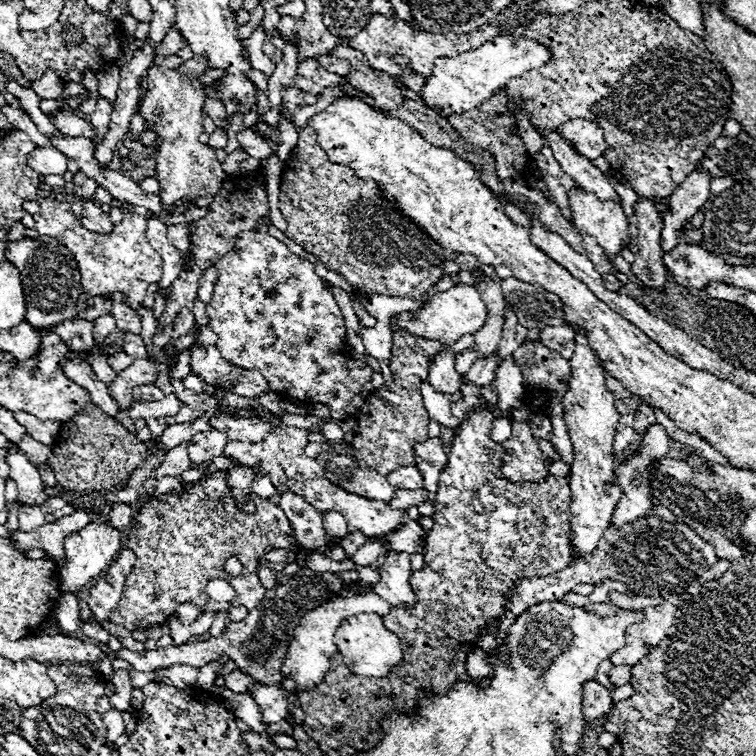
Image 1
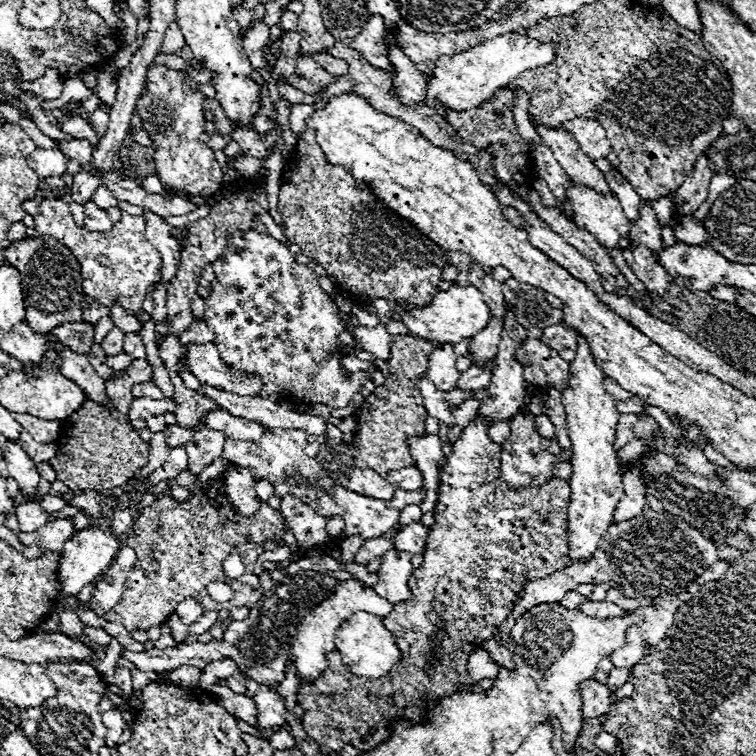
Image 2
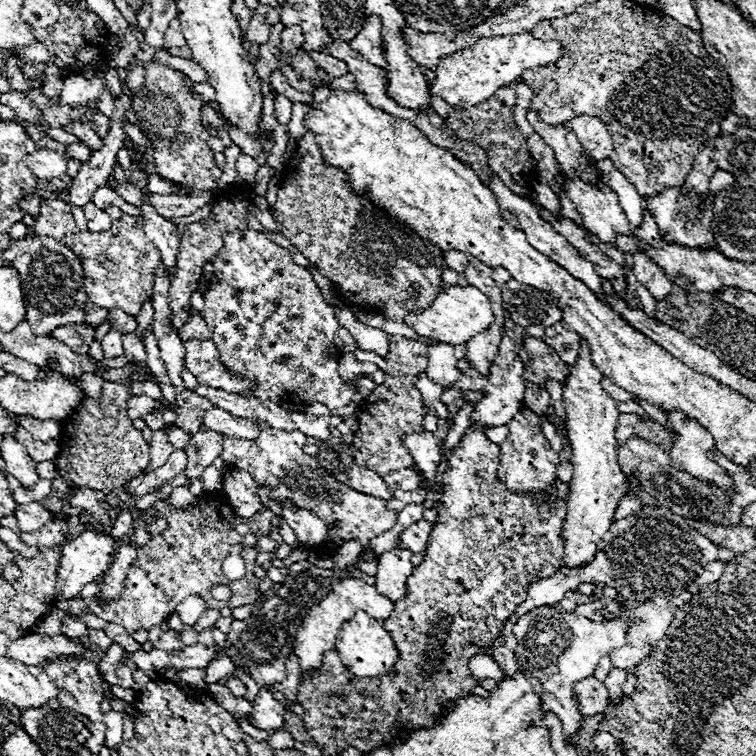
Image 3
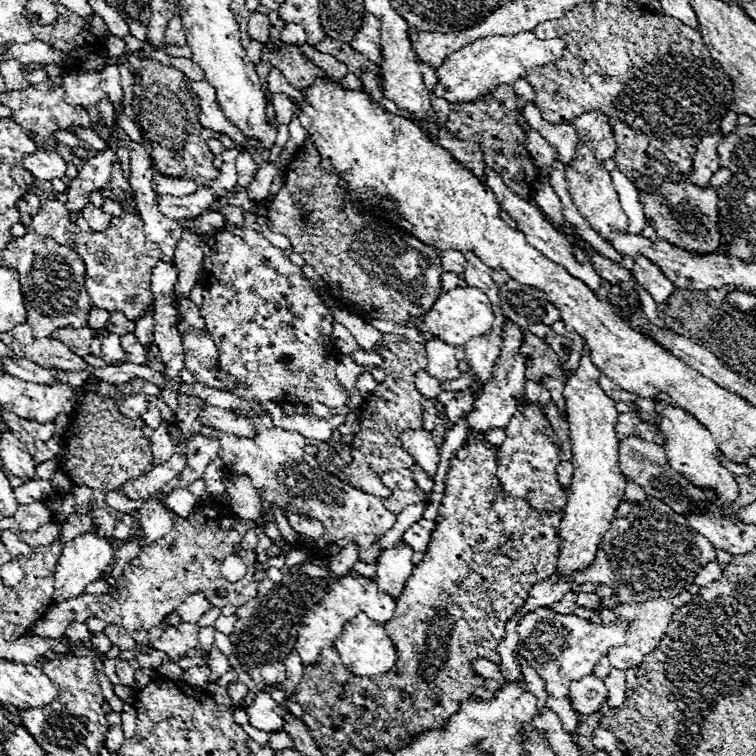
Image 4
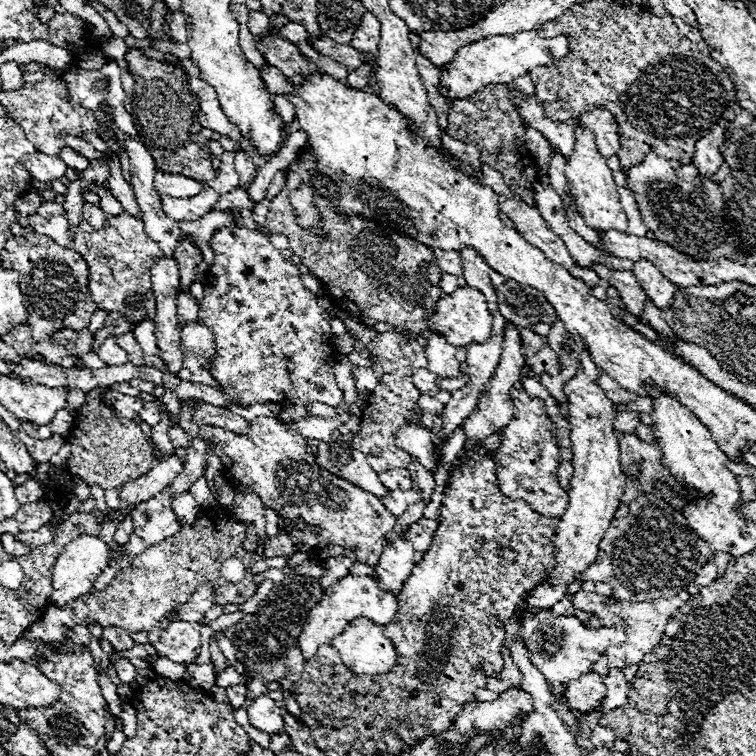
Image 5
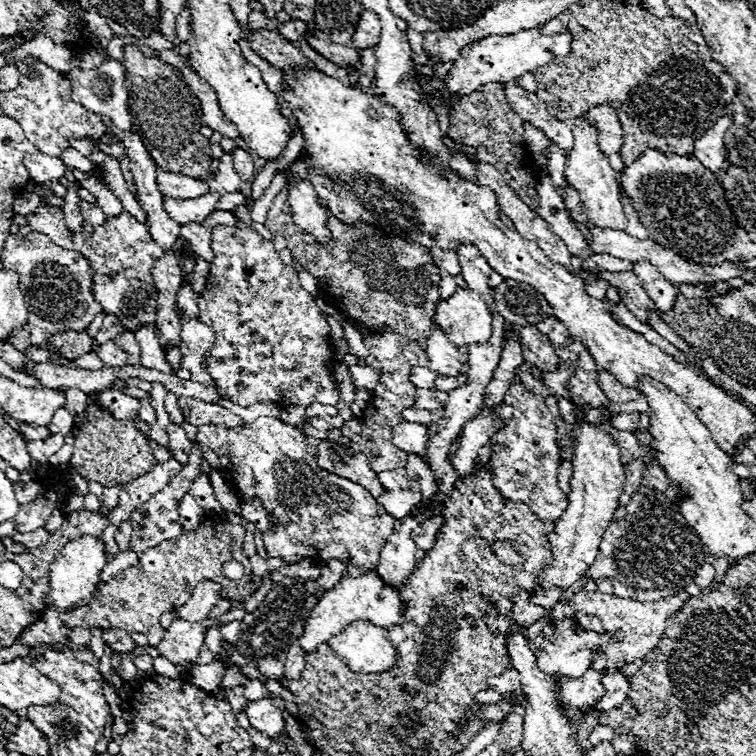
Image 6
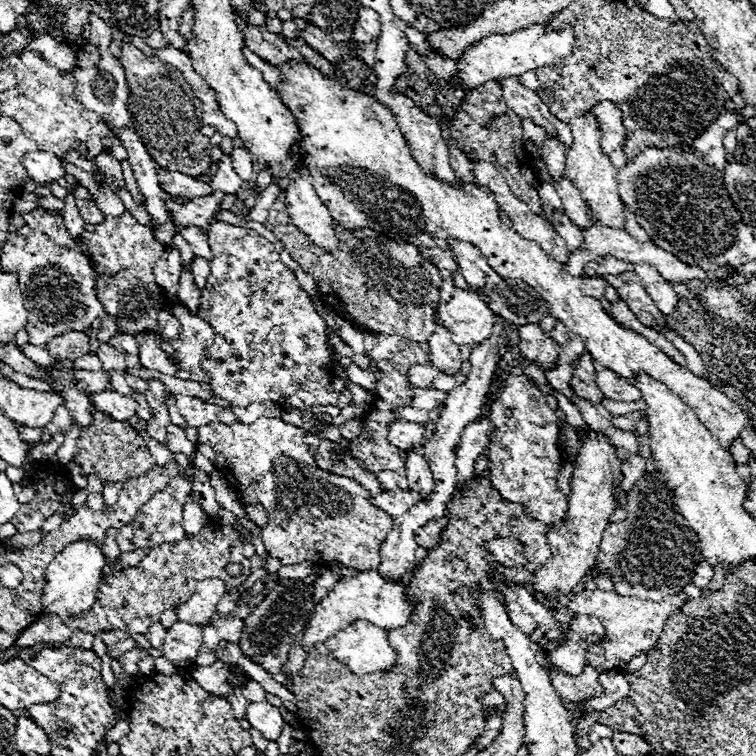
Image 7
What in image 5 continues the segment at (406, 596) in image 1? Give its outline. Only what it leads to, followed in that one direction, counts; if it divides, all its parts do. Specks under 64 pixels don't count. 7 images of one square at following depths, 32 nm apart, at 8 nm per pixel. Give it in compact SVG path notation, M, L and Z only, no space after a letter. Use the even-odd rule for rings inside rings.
M408 528L388 546L384 546L382 556L376 566L376 576L380 580L380 586L386 590L392 590L398 594L406 582L406 578L412 574L412 568L416 566L414 558L414 546L406 540Z

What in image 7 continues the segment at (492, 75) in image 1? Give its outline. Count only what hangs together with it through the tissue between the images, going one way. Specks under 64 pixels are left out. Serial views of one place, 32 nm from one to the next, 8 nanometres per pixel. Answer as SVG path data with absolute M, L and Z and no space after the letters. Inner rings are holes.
M544 20L542 24L532 24L526 28L520 28L512 34L492 34L484 40L476 42L474 46L466 48L466 52L458 60L458 78L464 84L466 90L476 88L478 84L484 84L488 80L496 80L502 76L520 76L522 72L542 68L552 64L556 58L570 56L574 48L574 28L572 24L562 24L562 28L556 32L548 32L550 20Z

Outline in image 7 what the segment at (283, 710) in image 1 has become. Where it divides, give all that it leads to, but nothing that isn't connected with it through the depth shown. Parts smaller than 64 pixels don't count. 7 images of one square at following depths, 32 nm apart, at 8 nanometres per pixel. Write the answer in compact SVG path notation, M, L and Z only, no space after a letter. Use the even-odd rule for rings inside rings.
M250 702L246 708L246 720L270 742L278 740L284 724L284 720L278 720L278 708L268 702Z

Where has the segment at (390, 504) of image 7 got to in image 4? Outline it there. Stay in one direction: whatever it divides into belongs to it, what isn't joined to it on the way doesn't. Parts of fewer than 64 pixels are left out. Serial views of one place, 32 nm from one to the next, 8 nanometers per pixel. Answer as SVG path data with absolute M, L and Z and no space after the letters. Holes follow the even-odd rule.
M420 488L410 491L396 489L392 492L392 496L390 496L390 498L382 500L382 502L386 504L386 508L388 508L390 512L394 512L394 514L398 516L406 506L416 504L416 502L424 502L424 498L426 498L426 496L424 496L424 492L422 492Z

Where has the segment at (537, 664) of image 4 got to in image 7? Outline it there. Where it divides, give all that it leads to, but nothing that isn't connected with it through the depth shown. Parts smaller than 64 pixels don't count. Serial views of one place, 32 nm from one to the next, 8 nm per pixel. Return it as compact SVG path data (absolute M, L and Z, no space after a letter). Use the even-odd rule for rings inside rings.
M588 636L582 642L570 640L566 646L558 646L554 652L550 652L548 656L544 656L542 666L548 670L550 666L560 666L564 672L568 674L578 674L582 672L586 660L586 646L592 644L596 636Z

